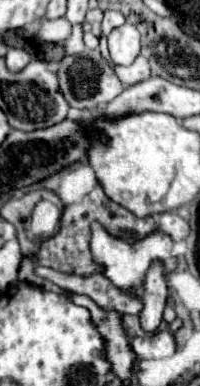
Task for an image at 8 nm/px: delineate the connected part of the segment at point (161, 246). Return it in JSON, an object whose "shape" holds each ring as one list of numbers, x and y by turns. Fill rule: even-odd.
{"shape":[[93,223,93,237,91,237,91,253,93,253,93,259,105,267,105,277,115,285,119,287,121,291,127,291,131,287,135,287,137,291,141,291,141,283,145,279,145,273,147,273,147,267,159,259,163,261,167,273,173,271,177,267,177,261,175,257,171,255,171,245,173,241,161,233,161,231,155,231,151,235,147,235,143,241,133,241,131,237,127,241,121,241,121,239,115,239,111,237,99,223]]}

